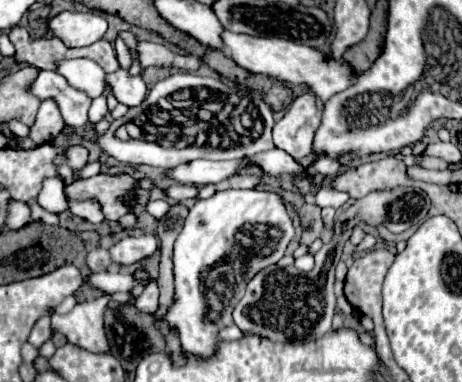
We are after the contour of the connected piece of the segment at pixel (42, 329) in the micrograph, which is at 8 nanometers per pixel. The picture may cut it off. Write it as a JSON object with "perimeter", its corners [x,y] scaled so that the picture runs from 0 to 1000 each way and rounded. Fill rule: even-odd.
{"perimeter":[[[91,827],[78,848],[74,848],[74,859],[69,859],[69,869],[65,869],[65,880],[61,880],[61,895],[69,901],[69,906],[78,906],[78,911],[87,911],[104,885],[113,880],[113,859],[108,859],[108,827]]]}

